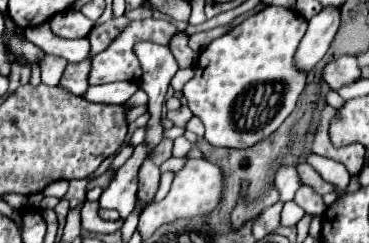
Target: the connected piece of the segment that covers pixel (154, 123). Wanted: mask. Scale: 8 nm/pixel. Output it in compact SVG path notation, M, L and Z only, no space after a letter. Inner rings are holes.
M153 42L137 44L135 52L137 52L137 58L143 68L143 76L139 78L139 88L143 92L147 92L147 96L149 96L151 120L147 124L149 130L147 130L145 142L149 144L149 150L151 150L161 142L161 132L163 132L161 122L159 122L161 108L165 102L169 82L175 76L175 72L179 70L179 64L167 46L159 46Z

